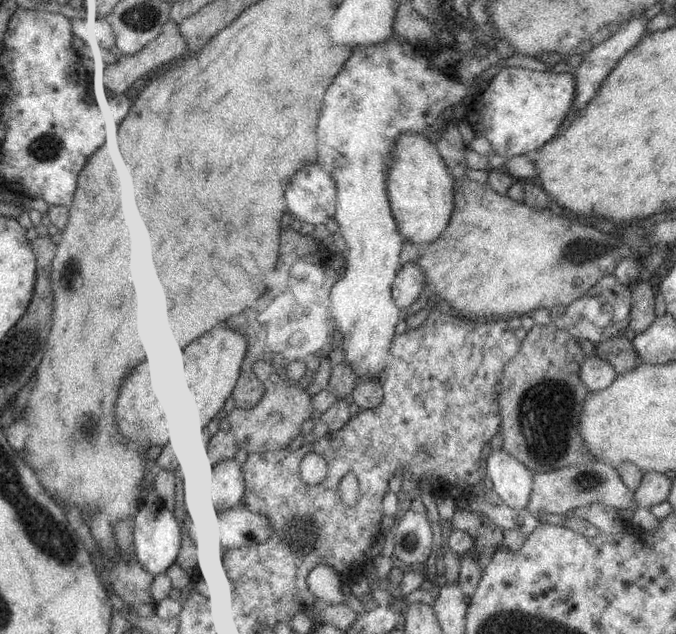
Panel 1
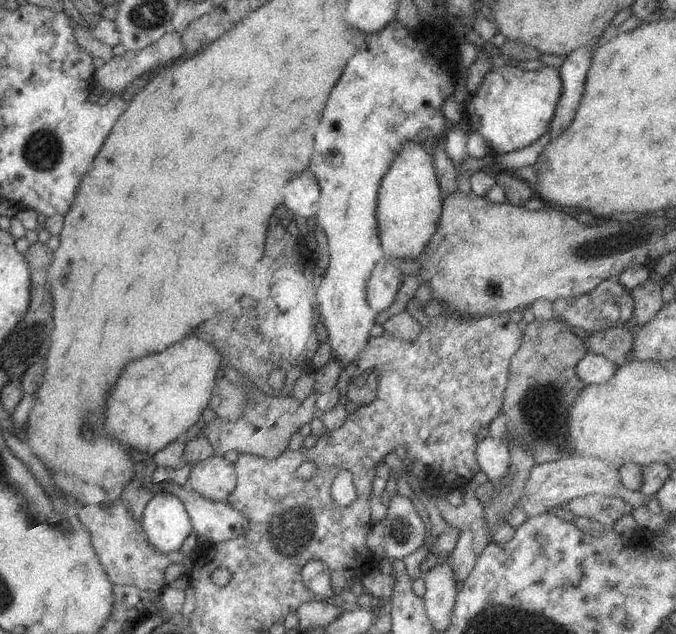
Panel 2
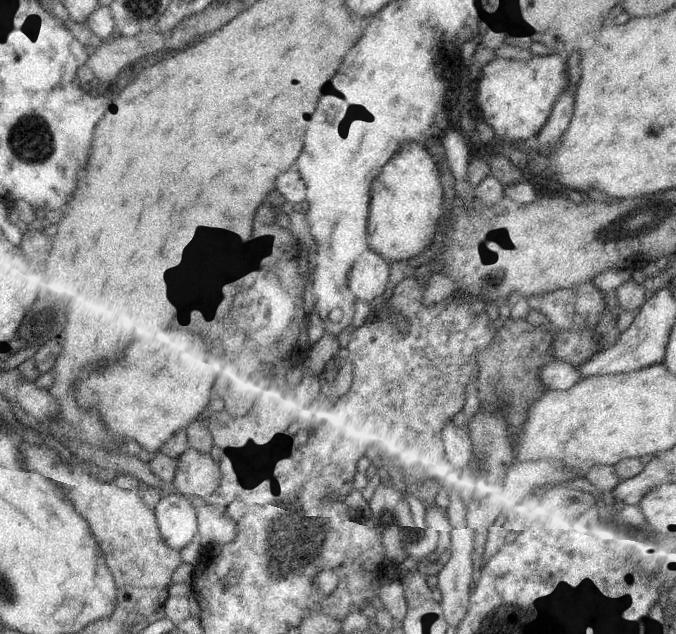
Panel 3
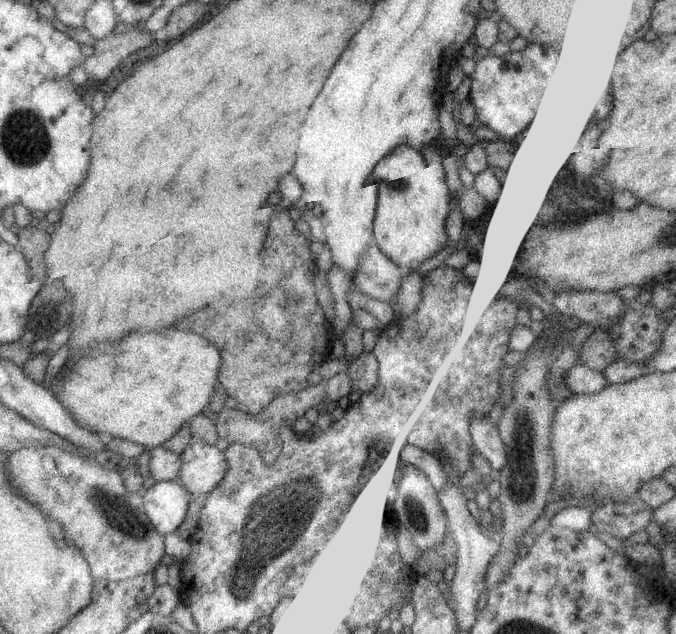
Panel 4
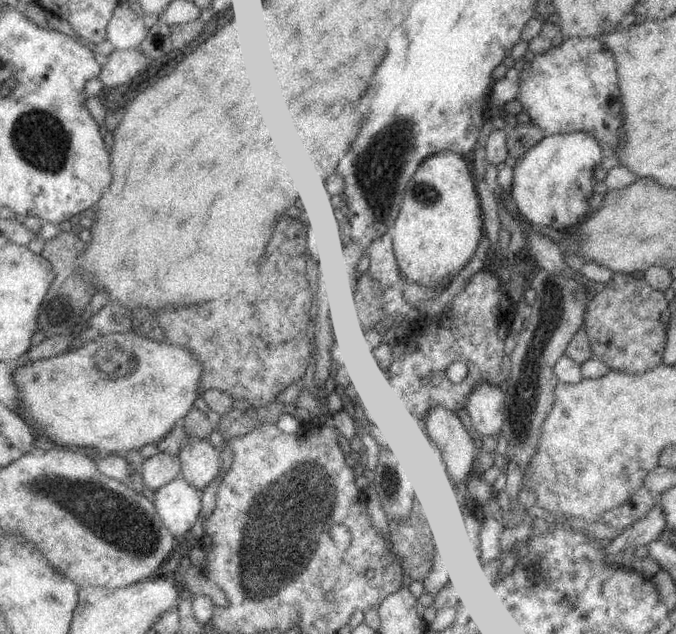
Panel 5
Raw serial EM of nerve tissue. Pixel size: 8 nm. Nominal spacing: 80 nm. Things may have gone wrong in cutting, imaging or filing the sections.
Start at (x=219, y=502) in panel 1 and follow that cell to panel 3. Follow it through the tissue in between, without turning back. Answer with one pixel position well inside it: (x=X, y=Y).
(x=196, y=476)

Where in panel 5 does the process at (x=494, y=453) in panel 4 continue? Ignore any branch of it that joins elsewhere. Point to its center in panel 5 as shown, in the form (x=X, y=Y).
(x=485, y=406)

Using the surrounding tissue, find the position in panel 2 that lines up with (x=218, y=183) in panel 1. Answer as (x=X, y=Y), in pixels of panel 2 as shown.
(x=209, y=180)

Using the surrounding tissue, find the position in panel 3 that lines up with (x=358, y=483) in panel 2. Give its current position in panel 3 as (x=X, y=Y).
(x=343, y=486)

